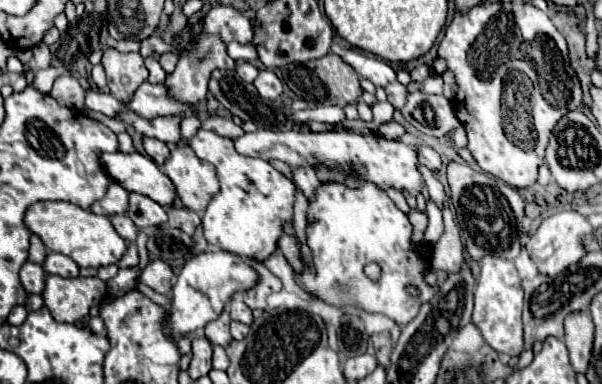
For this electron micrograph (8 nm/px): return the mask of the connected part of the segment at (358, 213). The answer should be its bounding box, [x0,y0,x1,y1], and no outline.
[298,182,436,326]

